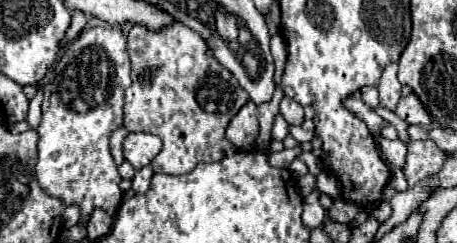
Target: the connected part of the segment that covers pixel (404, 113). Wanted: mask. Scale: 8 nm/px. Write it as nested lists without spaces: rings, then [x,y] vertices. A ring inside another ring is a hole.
[[[415,94],[403,96],[399,100],[399,106],[397,106],[395,114],[399,118],[403,118],[407,124],[419,124],[423,128],[427,128],[433,122],[431,114],[427,114],[427,110],[423,110],[423,104],[419,102],[419,98],[415,98]]]

